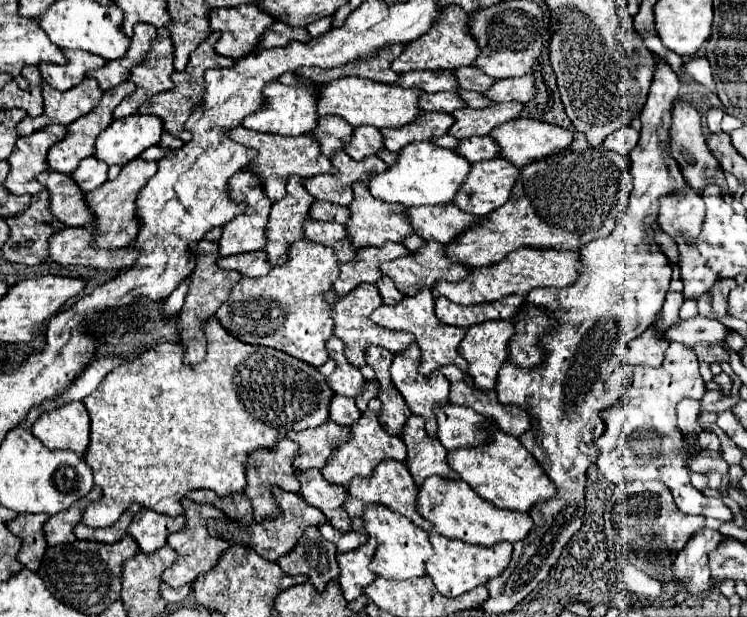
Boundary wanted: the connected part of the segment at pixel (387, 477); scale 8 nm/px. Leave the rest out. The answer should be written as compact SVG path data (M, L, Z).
M382 461L370 477L354 477L352 483L348 485L348 499L344 503L344 509L350 517L360 517L362 513L362 507L366 505L372 505L372 503L380 503L380 505L386 505L388 509L408 517L414 525L422 527L424 531L432 531L432 525L428 525L428 521L422 521L418 509L416 509L416 485L410 477L410 471L406 467L404 461Z

